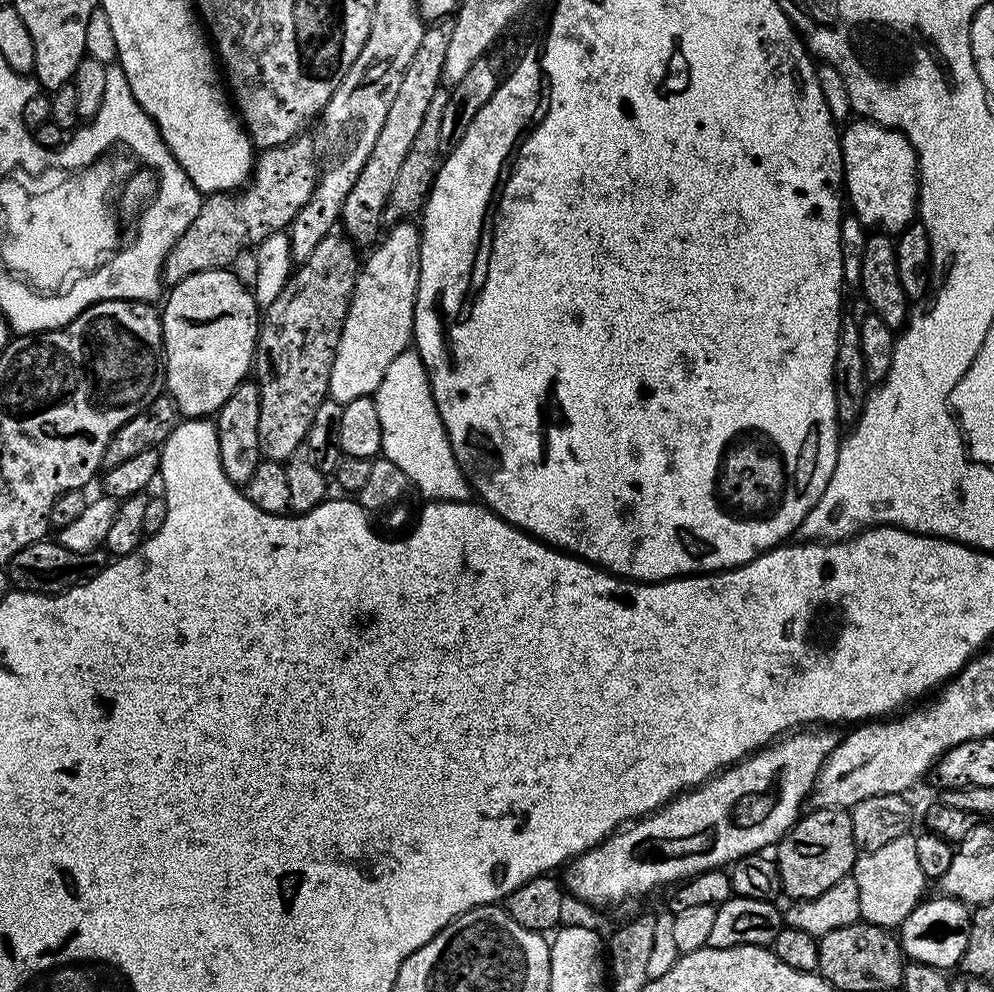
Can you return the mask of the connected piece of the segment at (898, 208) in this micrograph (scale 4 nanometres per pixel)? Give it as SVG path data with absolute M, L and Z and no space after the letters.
M856 118L848 126L840 132L840 149L851 215L857 216L865 229L899 234L918 216L920 162L914 146L910 146L903 132L875 124L873 120Z

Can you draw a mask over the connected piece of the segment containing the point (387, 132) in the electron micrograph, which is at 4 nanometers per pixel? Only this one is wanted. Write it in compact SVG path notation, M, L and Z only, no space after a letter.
M432 22L425 27L422 42L418 42L418 50L414 54L410 66L406 66L406 74L402 74L402 82L394 99L390 102L390 111L386 113L386 122L382 122L382 130L374 147L370 149L370 158L366 158L366 166L362 166L362 174L358 174L358 182L346 194L346 202L340 211L339 223L343 235L347 236L357 246L372 246L381 239L385 227L384 211L390 198L390 190L394 190L394 182L398 179L398 170L406 159L406 154L413 144L422 121L426 118L426 109L430 106L434 94L444 78L446 53L450 46L451 23Z

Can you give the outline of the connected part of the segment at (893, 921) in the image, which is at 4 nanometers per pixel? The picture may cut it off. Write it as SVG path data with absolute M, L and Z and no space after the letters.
M912 834L894 838L894 842L881 846L879 850L860 852L850 874L854 882L858 882L858 899L862 905L861 921L874 926L899 929L901 922L926 896L926 878L922 874L922 865L918 862L916 836Z

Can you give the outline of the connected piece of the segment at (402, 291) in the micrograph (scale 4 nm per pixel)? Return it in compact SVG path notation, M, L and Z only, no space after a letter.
M397 222L383 233L378 246L369 252L372 253L369 254L368 260L366 256L360 271L356 274L350 310L342 326L342 338L338 342L334 366L330 370L328 395L342 405L349 404L354 398L372 396L377 386L386 378L386 369L390 362L394 362L398 354L409 351L413 343L414 306L418 298L420 281L420 228L412 225L412 222Z

